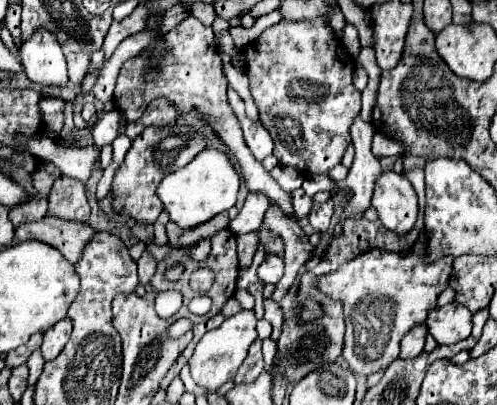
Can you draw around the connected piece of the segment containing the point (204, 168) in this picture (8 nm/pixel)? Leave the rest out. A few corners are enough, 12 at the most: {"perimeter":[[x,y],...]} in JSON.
{"perimeter":[[205,149],[157,187],[171,221],[189,229],[231,209],[239,173]]}

